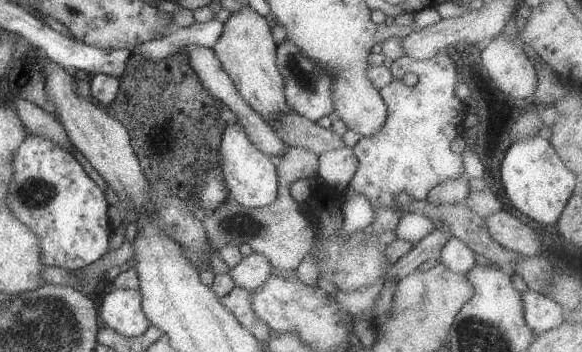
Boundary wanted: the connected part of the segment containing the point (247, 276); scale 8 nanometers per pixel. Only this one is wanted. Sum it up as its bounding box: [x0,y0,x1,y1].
[229,252,272,292]

